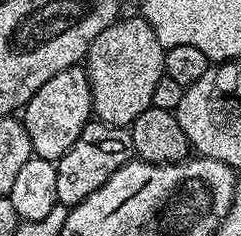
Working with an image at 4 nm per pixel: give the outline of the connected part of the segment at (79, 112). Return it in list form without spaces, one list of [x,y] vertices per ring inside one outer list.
[[[77,64],[58,72],[58,76],[50,76],[38,92],[23,108],[22,121],[30,132],[30,144],[35,157],[44,158],[55,163],[78,140],[82,128],[86,128],[92,113],[92,89],[88,79],[88,71]]]

